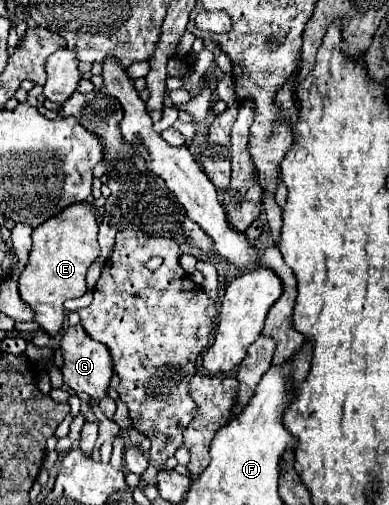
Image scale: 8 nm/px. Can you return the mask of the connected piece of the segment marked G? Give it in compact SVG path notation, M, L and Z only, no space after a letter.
M78 323L78 325L70 325L60 341L60 353L62 353L62 359L64 359L64 367L62 367L62 375L64 375L64 383L72 389L72 391L84 391L88 393L92 399L100 401L106 397L106 387L114 375L114 369L112 369L112 361L110 361L110 355L108 355L108 349L102 345L102 343L96 343L92 341L84 327Z

